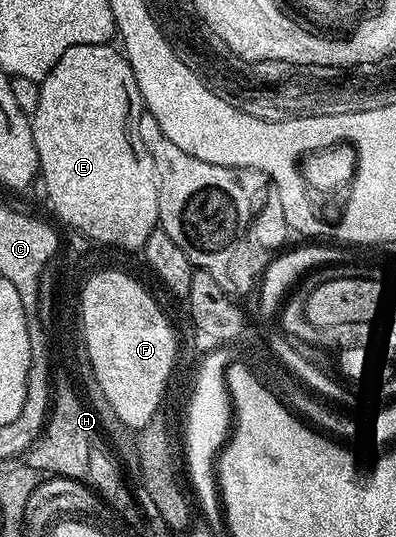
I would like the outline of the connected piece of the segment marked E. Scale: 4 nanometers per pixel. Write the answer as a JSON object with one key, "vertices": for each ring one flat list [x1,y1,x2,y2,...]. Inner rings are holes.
{"vertices":[[101,43,100,45,76,45,72,49,68,49,68,53,64,53,64,57,60,57,60,61,56,61,56,65,48,73,48,77,43,79,39,86,39,105,37,105,30,121,30,128,32,129,32,141,36,141,36,153,38,154,38,170,40,172,40,183,46,186,46,195,50,198,50,203,54,206,54,211,67,223,68,228,73,229,82,235,86,235,95,244,111,243,114,247,138,247,138,249,145,248,148,237,159,226,158,221,158,174,156,173,156,165,152,165,152,156,148,153,148,149,144,149,144,141,140,141,140,129,138,122,140,117,144,114,144,104,142,101,142,94,136,85,136,77,132,73,129,61,126,60,125,54,117,46,107,45]]}

